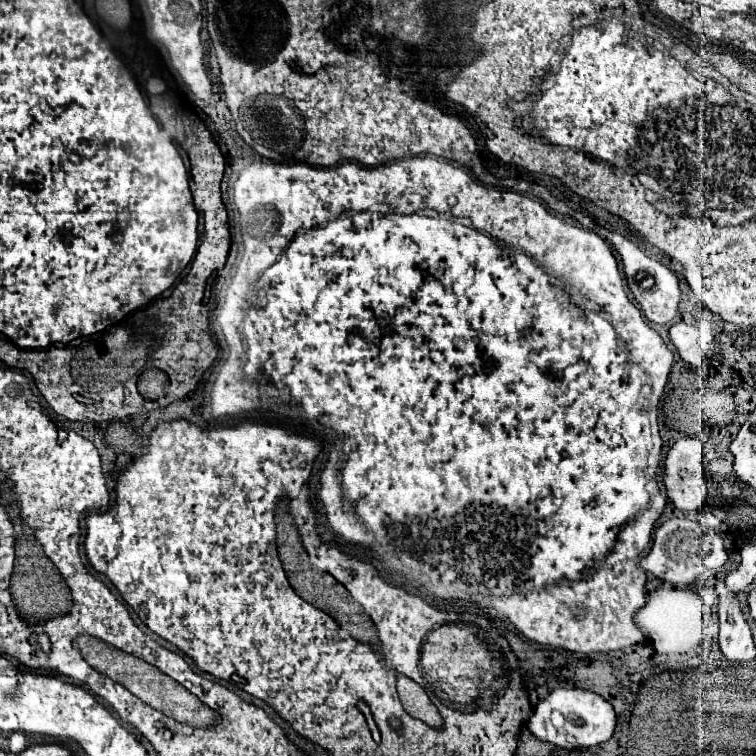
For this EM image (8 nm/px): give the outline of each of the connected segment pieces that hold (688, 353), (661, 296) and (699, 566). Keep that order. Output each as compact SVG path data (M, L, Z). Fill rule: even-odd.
M676 322L670 328L670 340L684 362L690 366L702 366L710 350L710 338L702 334L696 324Z
M596 226L594 232L598 232L606 242L610 242L616 252L620 254L622 258L622 264L624 264L624 274L626 274L626 280L628 280L628 286L636 298L636 302L640 304L640 310L646 314L646 318L654 324L668 324L674 320L676 316L676 310L678 310L678 302L680 302L680 288L678 288L678 278L674 276L674 272L670 272L664 264L660 264L658 260L654 258L648 258L636 244L632 244L630 240L626 240L622 234L618 232L610 232L606 228L600 228Z
M670 518L654 532L654 544L648 556L642 558L640 566L652 572L656 578L666 580L674 586L688 586L692 584L702 572L718 570L726 564L728 552L724 550L722 536L706 534L698 522L690 518Z

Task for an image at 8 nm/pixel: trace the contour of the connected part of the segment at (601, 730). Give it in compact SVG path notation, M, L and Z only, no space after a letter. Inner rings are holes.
M580 688L552 690L544 700L536 704L532 716L526 722L526 728L530 730L532 736L564 750L590 748L602 744L614 734L614 726L616 726L616 714L612 704L600 698L598 694Z

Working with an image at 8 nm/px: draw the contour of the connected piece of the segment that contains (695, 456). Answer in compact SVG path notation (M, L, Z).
M700 432L698 436L684 436L674 442L674 446L668 450L668 456L664 460L664 486L668 498L682 512L698 512L706 504L707 480L702 470L702 448L706 440L708 440L706 432Z

